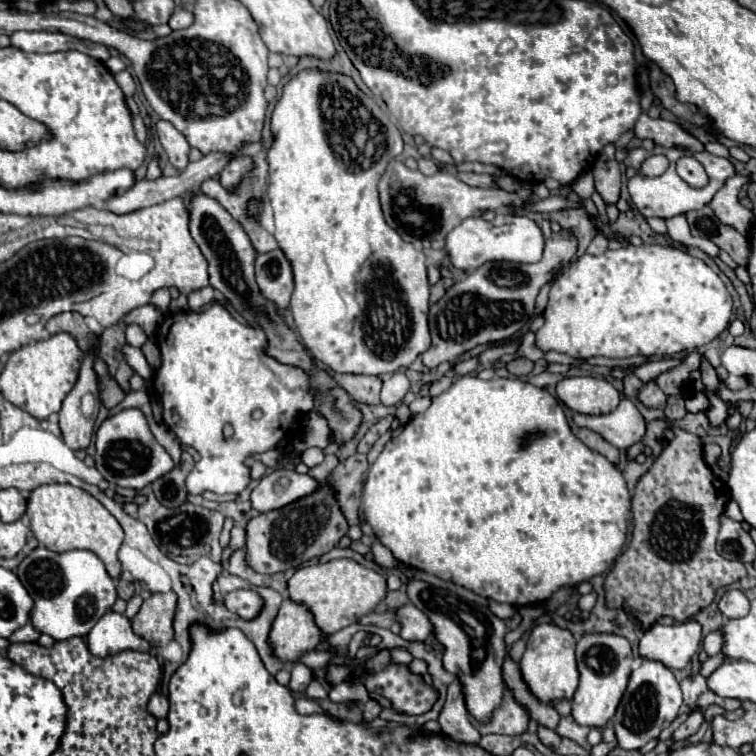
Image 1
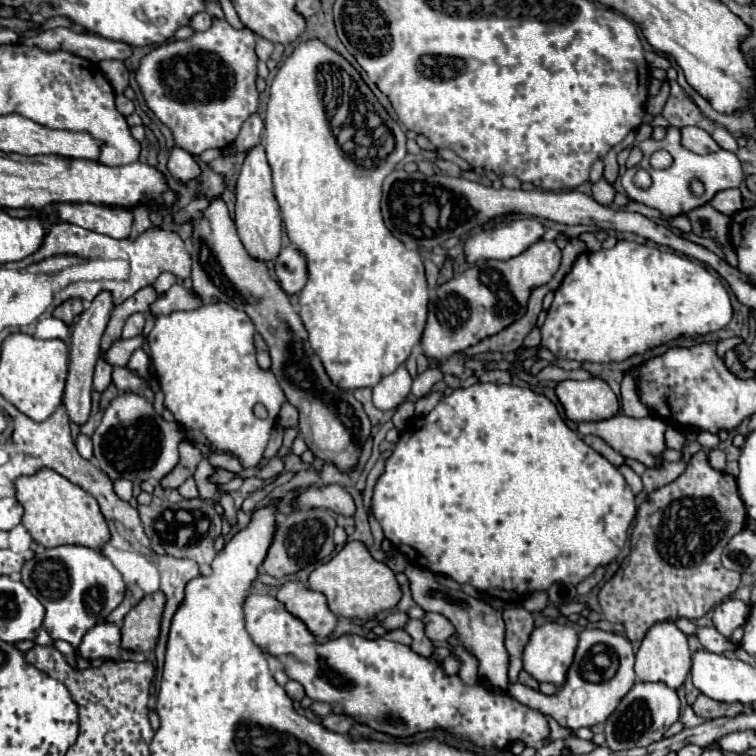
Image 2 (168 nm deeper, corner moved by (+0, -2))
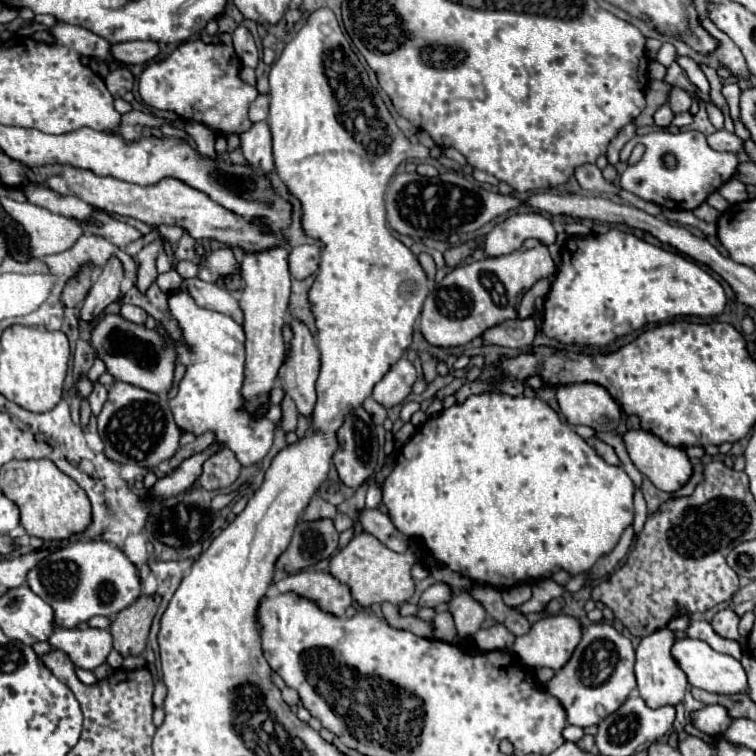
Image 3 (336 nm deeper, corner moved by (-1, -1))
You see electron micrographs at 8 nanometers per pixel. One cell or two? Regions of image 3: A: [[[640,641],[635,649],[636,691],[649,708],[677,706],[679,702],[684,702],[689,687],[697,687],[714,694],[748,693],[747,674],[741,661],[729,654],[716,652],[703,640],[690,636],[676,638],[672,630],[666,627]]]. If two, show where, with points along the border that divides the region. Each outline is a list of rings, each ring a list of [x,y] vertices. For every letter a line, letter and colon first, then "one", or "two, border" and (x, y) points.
A: two, border (676, 638), (670, 647), (670, 653), (686, 677), (689, 686)

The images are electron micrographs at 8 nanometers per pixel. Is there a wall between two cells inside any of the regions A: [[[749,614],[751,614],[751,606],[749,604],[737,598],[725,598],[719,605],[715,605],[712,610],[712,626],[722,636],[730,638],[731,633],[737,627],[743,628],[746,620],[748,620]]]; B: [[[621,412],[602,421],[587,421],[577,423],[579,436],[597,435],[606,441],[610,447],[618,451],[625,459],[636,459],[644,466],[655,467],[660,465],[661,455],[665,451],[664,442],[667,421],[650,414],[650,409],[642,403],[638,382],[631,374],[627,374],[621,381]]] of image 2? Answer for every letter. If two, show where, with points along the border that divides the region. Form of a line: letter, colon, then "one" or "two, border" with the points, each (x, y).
A: one
B: two, border (621, 412), (635, 417), (650, 414)

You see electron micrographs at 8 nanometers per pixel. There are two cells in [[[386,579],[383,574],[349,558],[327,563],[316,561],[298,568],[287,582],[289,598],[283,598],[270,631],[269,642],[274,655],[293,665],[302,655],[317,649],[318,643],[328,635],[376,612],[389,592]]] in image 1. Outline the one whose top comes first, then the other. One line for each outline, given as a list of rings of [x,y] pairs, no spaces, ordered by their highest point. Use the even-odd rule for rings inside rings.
[[[349,558],[333,559],[327,563],[316,561],[298,568],[291,575],[287,582],[287,594],[293,601],[309,606],[325,638],[376,612],[375,609],[389,592],[386,579],[383,574]]]
[[[283,598],[269,636],[274,655],[293,665],[305,653],[317,649],[322,639],[323,632],[309,606],[293,598]]]

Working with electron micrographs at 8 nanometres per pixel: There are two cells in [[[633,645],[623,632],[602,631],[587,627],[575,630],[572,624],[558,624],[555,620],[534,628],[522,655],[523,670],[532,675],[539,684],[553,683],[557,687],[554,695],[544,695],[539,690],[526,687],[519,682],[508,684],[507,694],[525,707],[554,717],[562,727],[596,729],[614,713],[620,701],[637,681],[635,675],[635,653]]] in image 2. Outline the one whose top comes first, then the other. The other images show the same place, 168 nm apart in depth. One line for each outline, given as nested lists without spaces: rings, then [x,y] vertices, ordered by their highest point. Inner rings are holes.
[[[555,620],[534,628],[530,634],[528,644],[522,655],[523,670],[532,675],[539,684],[542,682],[553,683],[561,688],[566,681],[567,672],[574,660],[576,647],[579,643],[579,631],[575,630],[572,624],[558,624]]]
[[[593,627],[580,629],[579,643],[566,681],[561,688],[557,688],[554,695],[544,695],[541,691],[533,690],[519,682],[508,684],[507,694],[525,707],[554,717],[559,725],[574,732],[583,727],[596,729],[596,725],[602,726],[614,713],[620,701],[637,681],[635,653],[632,647],[632,642],[623,632],[618,635],[617,630],[606,632]]]

